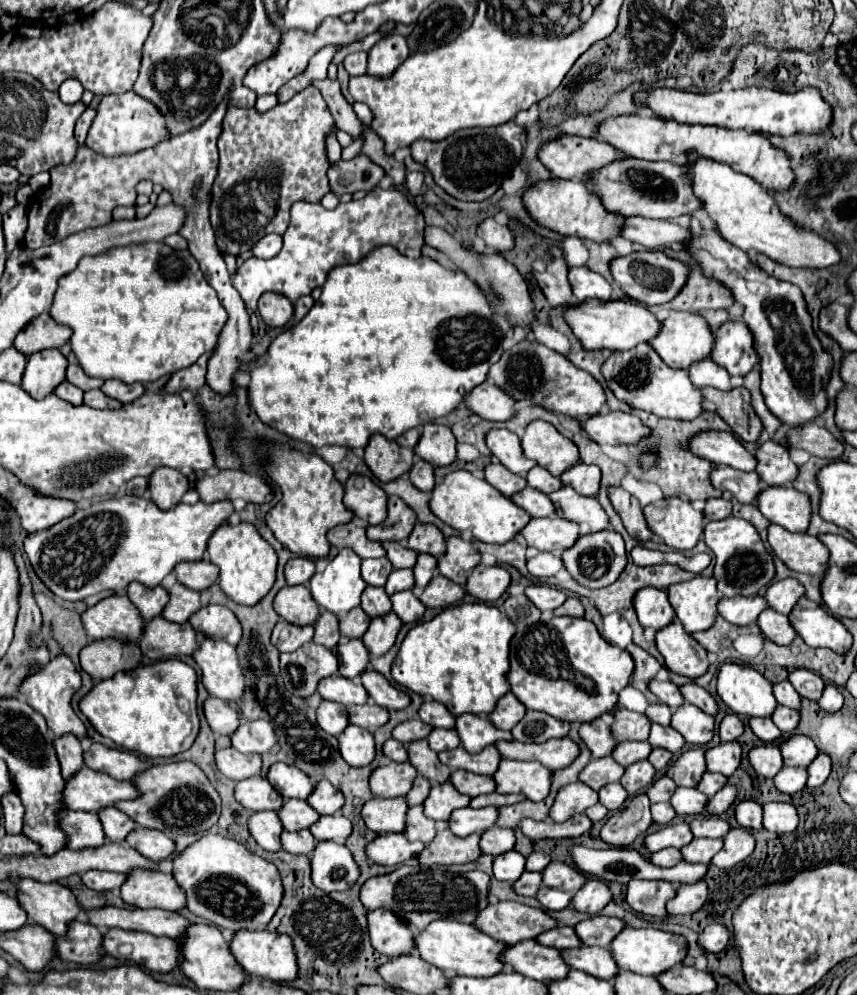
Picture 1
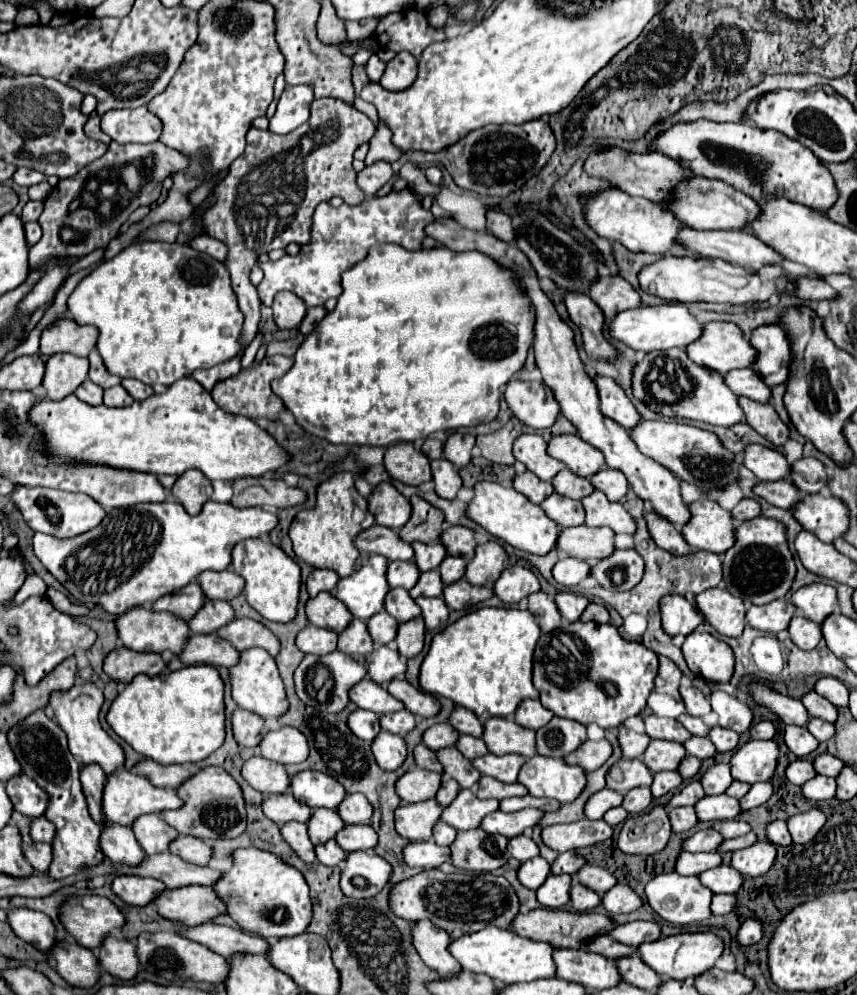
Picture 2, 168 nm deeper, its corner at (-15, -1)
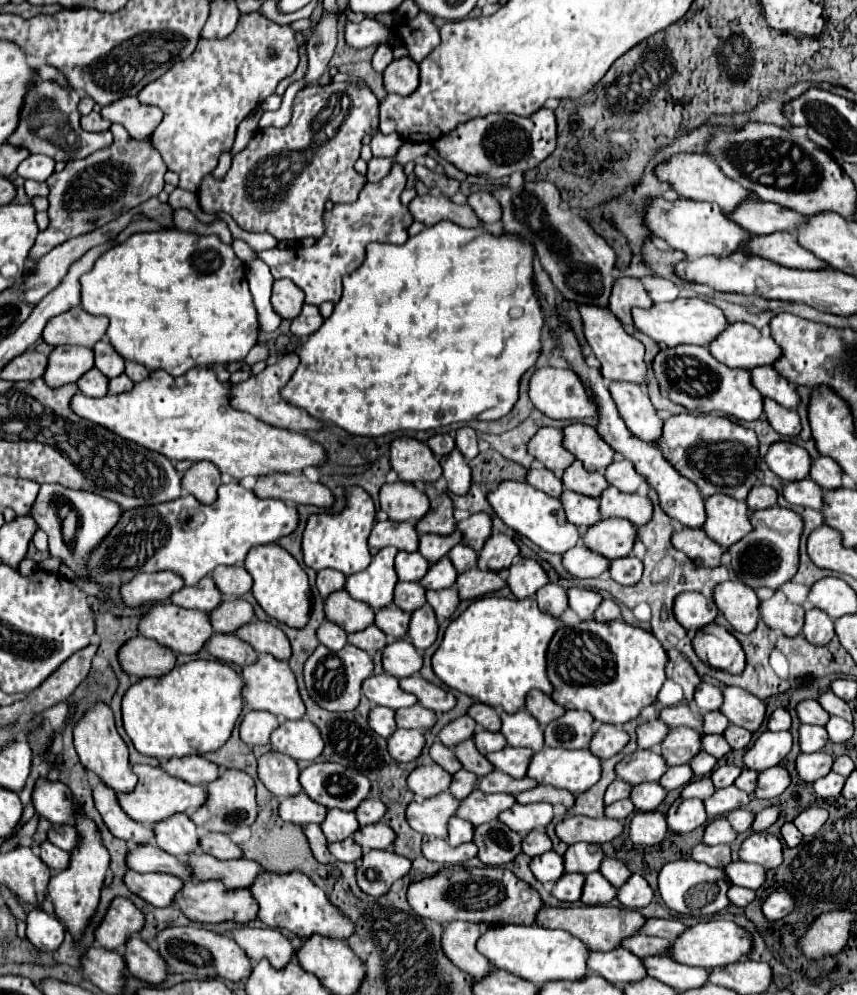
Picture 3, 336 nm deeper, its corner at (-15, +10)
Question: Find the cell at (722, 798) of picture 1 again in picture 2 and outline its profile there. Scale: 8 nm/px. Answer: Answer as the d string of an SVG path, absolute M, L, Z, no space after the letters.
M757 782L751 786L751 790L739 800L741 804L741 810L751 810L755 806L761 806L765 804L773 794L773 786L769 782Z

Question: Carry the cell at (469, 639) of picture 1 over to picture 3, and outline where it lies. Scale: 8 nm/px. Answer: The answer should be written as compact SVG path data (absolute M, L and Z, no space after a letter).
M481 597L469 605L445 631L443 643L433 655L435 675L447 683L451 689L457 689L479 703L487 703L505 713L515 713L525 707L525 697L531 689L551 693L553 685L547 679L547 647L551 637L561 629L563 623L549 613L541 613L535 599L505 599L505 597Z

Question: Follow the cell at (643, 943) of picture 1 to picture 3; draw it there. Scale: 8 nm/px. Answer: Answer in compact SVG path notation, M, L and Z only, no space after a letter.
M703 921L675 939L675 953L671 953L671 957L683 965L715 969L737 963L741 957L749 957L751 953L753 953L753 937L749 931L745 931L733 921Z

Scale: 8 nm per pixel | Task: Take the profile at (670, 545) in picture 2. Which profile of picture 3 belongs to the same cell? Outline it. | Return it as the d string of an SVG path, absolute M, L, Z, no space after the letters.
M703 529L675 531L673 545L675 545L675 549L689 555L693 561L701 561L701 565L705 565L705 567L723 565L721 557L723 557L725 549L721 545L717 545L715 541L711 541Z

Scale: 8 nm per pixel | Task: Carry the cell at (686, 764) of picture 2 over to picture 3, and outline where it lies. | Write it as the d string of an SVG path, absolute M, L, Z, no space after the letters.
M701 751L699 757L693 757L693 761L691 761L689 765L691 765L691 769L693 769L693 773L695 773L697 777L705 777L705 775L711 775L711 771L713 771L715 765L717 765L717 759L711 757L709 753Z

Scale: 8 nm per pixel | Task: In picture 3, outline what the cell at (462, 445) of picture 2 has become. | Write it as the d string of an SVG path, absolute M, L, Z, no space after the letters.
M463 427L463 429L457 431L457 437L455 437L457 449L465 455L467 461L475 459L477 453L479 453L479 449L477 449L477 439L479 439L479 437L477 437L475 429L471 429L471 427Z

